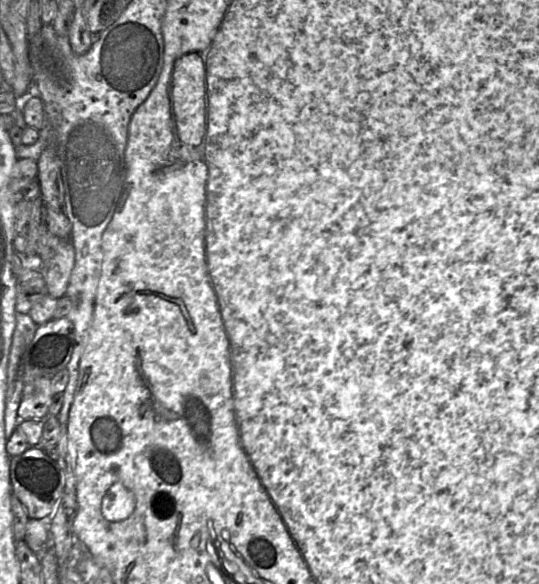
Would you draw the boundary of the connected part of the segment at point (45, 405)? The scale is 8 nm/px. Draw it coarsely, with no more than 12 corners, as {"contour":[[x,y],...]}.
{"contour":[[51,379],[25,385],[17,411],[20,420],[50,416]]}

